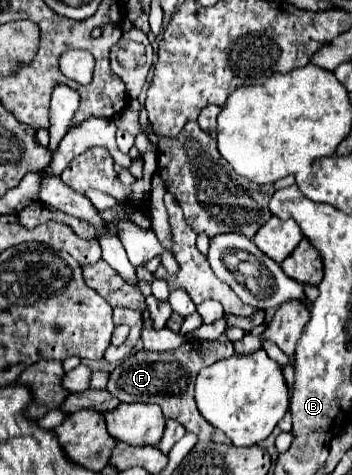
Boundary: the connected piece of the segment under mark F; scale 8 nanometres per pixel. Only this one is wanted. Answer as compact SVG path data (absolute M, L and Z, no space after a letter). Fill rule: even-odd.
M220 335L216 341L186 341L182 347L168 353L150 353L146 349L136 351L124 359L112 373L106 389L118 397L122 403L156 403L162 407L168 419L180 421L188 431L192 431L202 441L212 441L216 429L200 415L194 401L194 381L202 367L208 367L220 359L234 355L232 341Z

